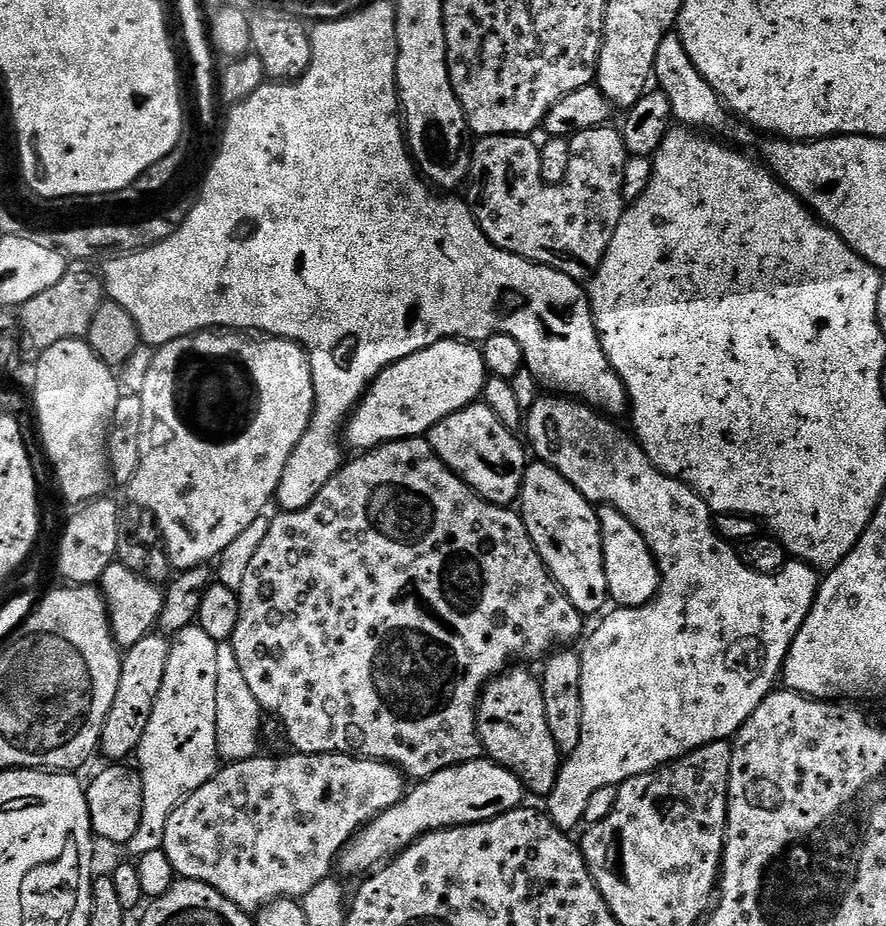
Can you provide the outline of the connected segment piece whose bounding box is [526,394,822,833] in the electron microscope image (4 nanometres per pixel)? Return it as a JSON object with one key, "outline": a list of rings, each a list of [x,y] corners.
{"outline":[[[544,394],[526,414],[526,428],[527,424],[529,440],[527,443],[530,448],[530,443],[532,443],[532,448],[536,451],[535,459],[558,470],[558,474],[562,474],[562,478],[566,478],[566,482],[570,482],[570,486],[574,486],[574,490],[578,490],[578,494],[585,496],[593,506],[618,510],[618,514],[622,514],[622,518],[626,518],[630,522],[630,526],[634,526],[634,530],[638,530],[638,534],[642,534],[642,538],[646,538],[646,546],[650,546],[652,557],[655,558],[660,571],[660,589],[656,591],[655,598],[649,604],[643,604],[637,608],[617,607],[612,610],[616,612],[609,611],[603,617],[605,620],[593,632],[591,629],[587,633],[586,639],[583,641],[584,648],[579,649],[580,665],[582,666],[582,738],[578,742],[578,750],[567,753],[566,759],[560,766],[558,782],[552,793],[546,798],[548,817],[564,832],[571,833],[572,828],[585,823],[586,806],[589,805],[590,798],[602,787],[617,787],[625,784],[630,778],[652,772],[656,768],[665,768],[667,764],[681,760],[686,754],[690,754],[710,742],[735,737],[736,733],[740,731],[740,727],[750,718],[750,714],[754,714],[754,710],[758,710],[760,703],[777,687],[782,676],[784,660],[788,657],[788,651],[798,630],[804,625],[805,618],[810,614],[812,603],[816,601],[816,592],[820,589],[822,580],[817,569],[813,568],[811,564],[806,564],[803,560],[795,558],[789,559],[783,570],[772,576],[758,574],[747,568],[740,561],[735,547],[716,533],[714,513],[708,507],[707,502],[689,484],[670,478],[662,469],[654,466],[654,462],[650,462],[650,458],[644,453],[638,441],[627,431],[624,433],[616,425],[619,423],[613,422],[597,409],[575,398],[559,394]]]}

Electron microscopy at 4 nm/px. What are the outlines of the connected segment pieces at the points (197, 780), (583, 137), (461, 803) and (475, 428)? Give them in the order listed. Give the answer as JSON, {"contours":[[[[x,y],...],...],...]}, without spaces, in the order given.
{"contours":[[[[199,623],[186,626],[186,630],[178,630],[171,637],[170,658],[166,658],[166,674],[162,678],[162,690],[158,690],[158,702],[154,702],[154,710],[150,710],[150,722],[146,722],[146,734],[142,734],[142,742],[136,747],[134,760],[137,760],[135,763],[138,765],[138,771],[142,778],[142,822],[138,822],[138,830],[134,830],[134,838],[130,838],[130,842],[126,845],[126,852],[132,855],[129,857],[139,858],[163,849],[166,822],[170,822],[172,811],[186,797],[194,794],[194,790],[198,790],[198,786],[206,786],[206,782],[210,782],[210,778],[214,778],[214,774],[219,772],[222,767],[218,750],[218,642],[214,638],[210,638],[210,634],[206,634],[206,630],[202,630]]],[[[605,126],[602,128],[591,128],[590,130],[582,130],[577,136],[571,137],[572,157],[570,158],[570,166],[566,170],[566,178],[560,184],[544,184],[542,182],[542,174],[540,173],[540,149],[537,141],[532,141],[531,135],[526,136],[482,136],[479,137],[471,145],[472,161],[468,167],[468,196],[466,195],[466,203],[471,208],[474,218],[478,222],[478,226],[482,230],[482,234],[486,234],[486,238],[495,248],[506,250],[510,254],[520,256],[523,260],[529,260],[535,264],[541,264],[547,268],[558,270],[562,274],[566,274],[570,278],[574,278],[577,282],[591,281],[596,275],[596,271],[602,266],[602,258],[606,254],[606,250],[610,246],[610,238],[614,238],[614,230],[618,230],[618,222],[622,218],[626,207],[626,201],[622,195],[622,186],[624,185],[624,164],[628,161],[629,155],[624,145],[624,133],[619,127]]],[[[487,758],[471,760],[465,764],[455,764],[452,768],[442,770],[434,774],[429,780],[421,780],[415,785],[416,789],[409,791],[403,800],[390,810],[386,810],[381,816],[375,816],[370,823],[361,828],[343,852],[338,857],[338,868],[344,872],[364,872],[368,874],[377,866],[397,856],[412,845],[412,841],[419,840],[427,832],[438,832],[446,828],[463,828],[465,824],[481,824],[487,820],[498,818],[507,812],[513,812],[525,803],[526,789],[508,768],[500,764],[494,764]]],[[[477,402],[436,423],[426,439],[440,460],[484,500],[510,506],[519,499],[528,465],[525,445],[515,436],[488,404]]]]}

